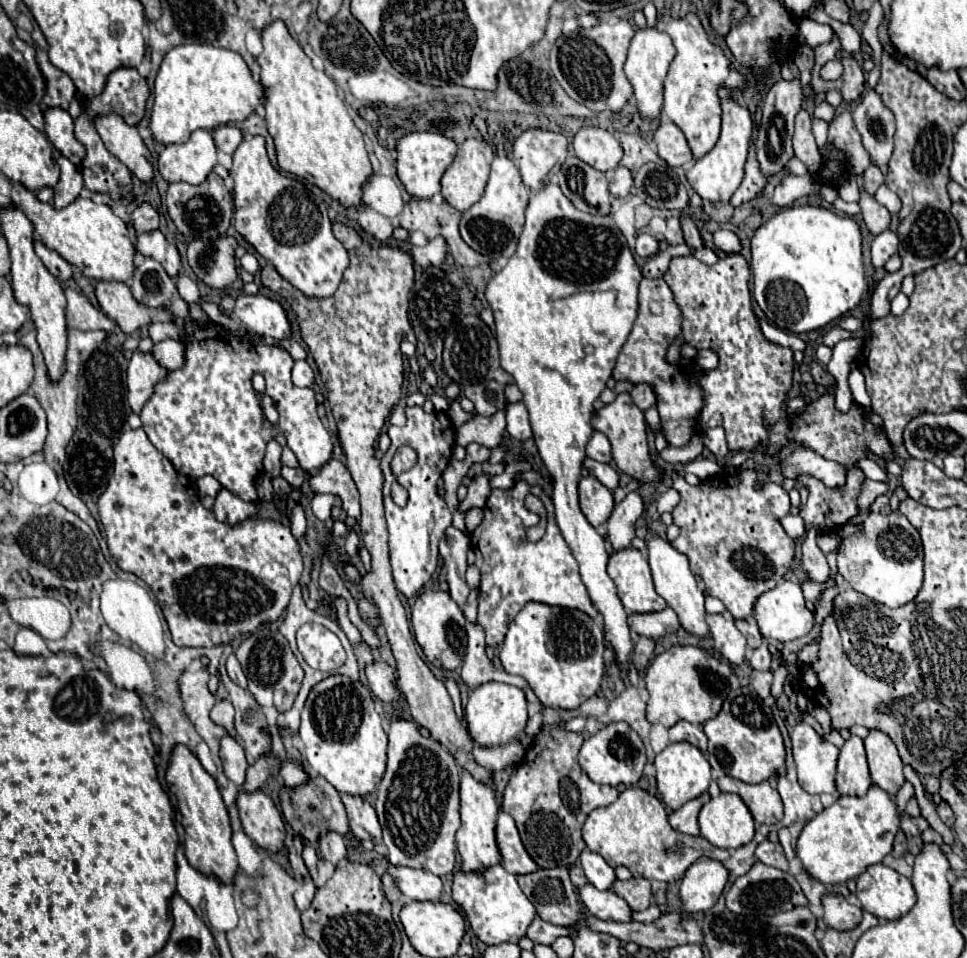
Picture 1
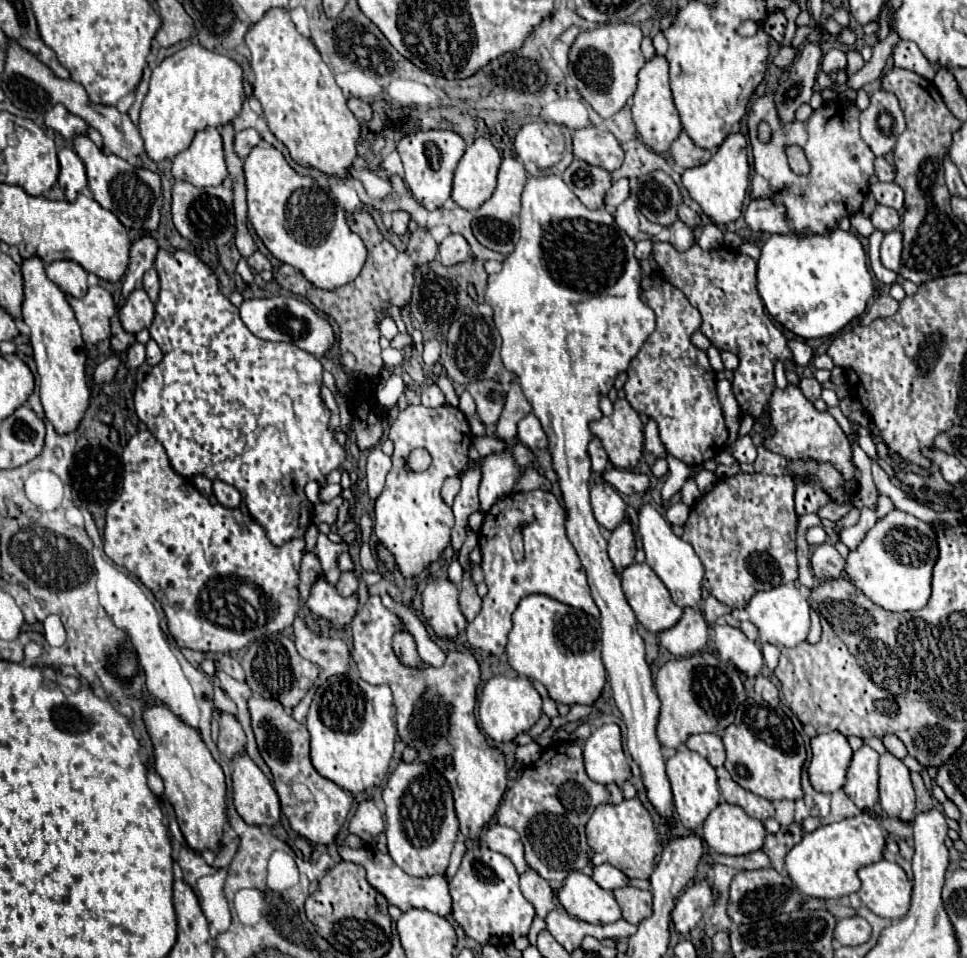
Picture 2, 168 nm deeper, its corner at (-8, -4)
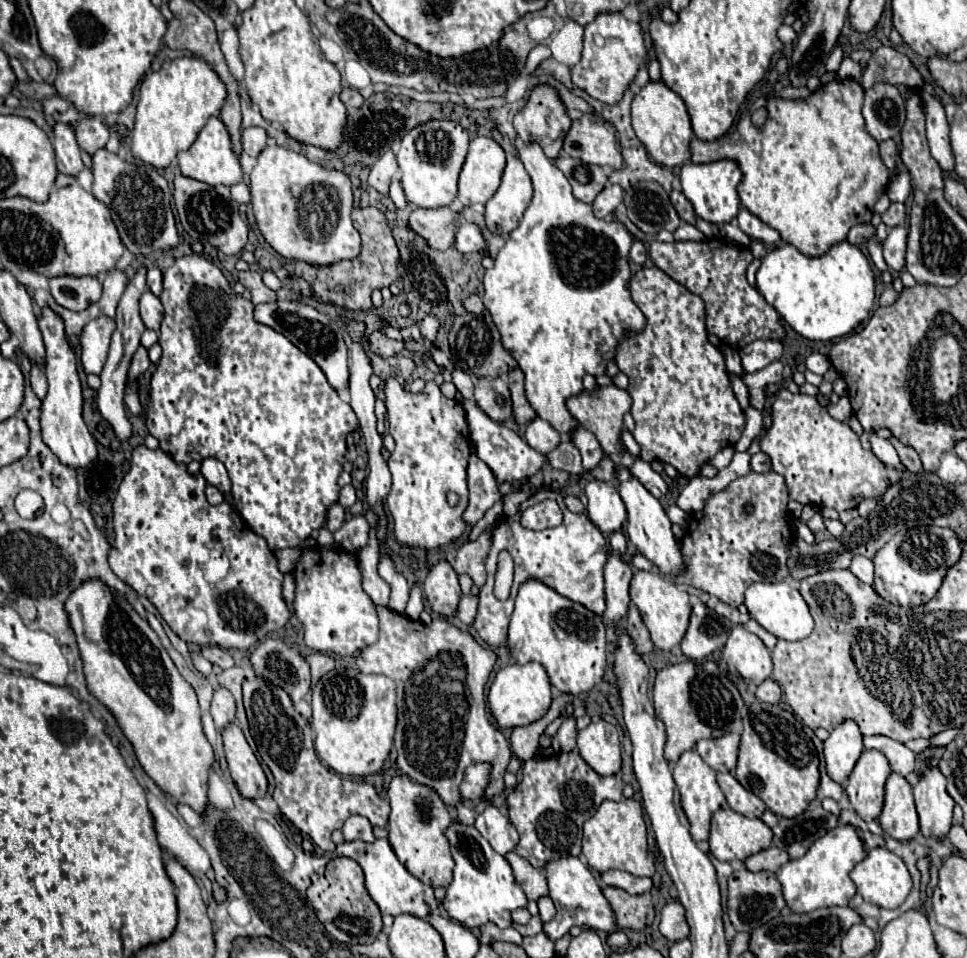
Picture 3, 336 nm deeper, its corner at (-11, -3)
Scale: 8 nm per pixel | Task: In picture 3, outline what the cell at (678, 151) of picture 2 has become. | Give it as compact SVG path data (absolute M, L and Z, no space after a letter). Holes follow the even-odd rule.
M834 79L820 85L808 101L786 101L772 93L758 97L746 113L742 113L738 127L716 141L700 141L692 137L690 141L690 161L692 163L712 163L718 159L734 159L740 163L744 173L740 185L742 205L760 217L764 223L780 231L782 239L804 255L818 257L826 253L834 243L846 239L848 231L856 223L868 223L872 217L872 207L878 195L888 187L894 173L884 167L878 155L878 143L866 135L862 123L862 103L864 89L854 79ZM758 107L768 109L768 119L764 127L754 127L750 123L750 113Z

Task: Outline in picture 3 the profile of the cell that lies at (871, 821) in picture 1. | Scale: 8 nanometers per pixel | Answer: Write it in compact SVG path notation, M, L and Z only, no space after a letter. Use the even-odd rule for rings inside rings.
M846 823L830 829L826 835L822 835L810 845L804 857L794 861L790 859L778 871L778 881L782 883L786 905L794 913L806 913L820 907L832 907L832 905L846 905L856 895L856 887L854 887L854 881L850 879L850 871L862 859L866 859L866 849L860 839L858 827Z

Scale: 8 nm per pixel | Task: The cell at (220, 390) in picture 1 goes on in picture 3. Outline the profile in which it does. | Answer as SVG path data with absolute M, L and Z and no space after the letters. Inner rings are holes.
M196 253L184 255L184 257L176 259L174 265L164 271L164 289L162 289L160 301L164 305L164 319L162 319L162 325L160 325L160 339L158 339L158 343L162 347L162 357L160 357L160 361L156 365L156 371L152 373L150 393L148 393L146 403L144 403L144 409L146 409L146 427L148 427L150 435L154 435L160 441L160 449L166 451L176 463L188 465L190 461L204 461L206 457L220 459L226 465L230 481L232 481L234 505L236 505L238 513L242 515L242 519L246 519L250 529L254 533L262 535L268 541L268 547L272 551L280 551L280 549L286 549L286 547L300 545L314 529L320 529L326 523L326 519L324 519L326 509L338 499L340 487L336 485L336 479L342 473L342 465L346 461L344 459L346 435L352 433L358 427L354 411L330 387L324 371L314 363L314 359L310 359L296 345L292 345L282 333L276 333L274 329L270 329L266 325L254 323L254 317L252 317L254 305L250 301L246 301L244 297L236 295L232 291L228 279L224 277L224 273L212 261L204 259L202 255L196 255ZM204 345L210 351L214 347L218 347L218 353L210 357L204 351Z

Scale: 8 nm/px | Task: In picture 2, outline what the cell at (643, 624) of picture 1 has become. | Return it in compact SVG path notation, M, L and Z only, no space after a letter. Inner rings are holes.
M685 608L683 618L673 628L661 632L659 640L673 656L691 656L705 648L709 626L697 608Z

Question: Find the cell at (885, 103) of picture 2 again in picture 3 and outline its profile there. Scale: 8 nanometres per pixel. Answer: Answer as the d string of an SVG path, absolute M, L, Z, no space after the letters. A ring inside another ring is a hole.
M876 83L866 91L866 101L862 109L866 131L880 143L900 135L902 123L906 119L904 99L900 91L890 83Z

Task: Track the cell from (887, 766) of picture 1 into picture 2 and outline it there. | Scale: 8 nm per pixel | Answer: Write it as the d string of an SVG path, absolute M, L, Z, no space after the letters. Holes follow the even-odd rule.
M891 752L879 760L879 806L885 816L911 822L915 818L915 790L909 770Z

